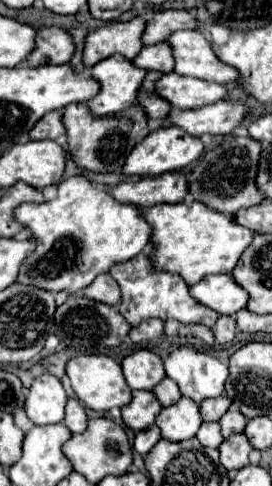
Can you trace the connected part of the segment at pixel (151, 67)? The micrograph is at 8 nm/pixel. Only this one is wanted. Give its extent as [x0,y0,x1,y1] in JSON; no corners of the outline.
[133,43,173,73]

